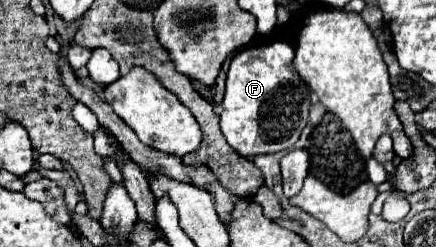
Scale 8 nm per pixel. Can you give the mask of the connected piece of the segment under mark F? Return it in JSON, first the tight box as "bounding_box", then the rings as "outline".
{"bounding_box":[221,41,309,157],"outline":[[[285,41],[241,49],[229,65],[221,113],[221,131],[227,143],[243,157],[291,149],[309,115],[309,87],[293,67],[295,51]]]}

